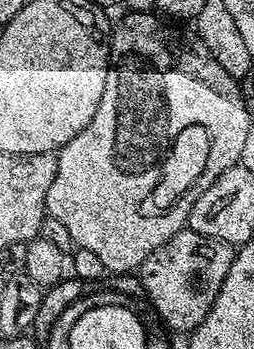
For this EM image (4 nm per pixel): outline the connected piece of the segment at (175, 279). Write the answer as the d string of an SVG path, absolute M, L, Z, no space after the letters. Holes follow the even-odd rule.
M189 229L177 231L159 251L152 252L152 254L143 261L140 268L141 290L146 290L146 295L150 298L150 303L154 306L155 313L158 314L172 330L193 333L193 331L202 324L204 317L208 317L208 313L210 312L208 305L213 305L212 297L218 296L214 292L214 289L221 289L224 285L224 277L228 277L228 269L232 269L232 261L234 260L235 254L235 248L224 241L216 241L212 237L204 237L200 233ZM196 273L212 273L212 275L204 275L204 277L212 277L212 279L210 279L212 285L208 285L208 287L212 287L210 291L208 291L208 287L204 289L204 287L198 285L196 277L202 277L202 275L196 275Z

